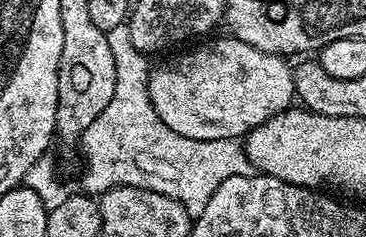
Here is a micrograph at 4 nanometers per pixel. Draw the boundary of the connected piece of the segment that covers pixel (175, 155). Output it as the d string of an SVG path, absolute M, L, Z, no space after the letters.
M127 23L117 25L107 31L108 48L112 48L112 56L116 60L116 92L112 92L112 100L108 100L108 108L88 124L82 134L82 158L86 161L86 171L82 174L81 189L91 196L101 196L107 190L115 190L118 186L135 186L141 190L151 190L157 194L176 200L186 209L191 219L197 220L204 208L208 208L208 200L212 200L212 192L228 180L228 176L244 176L251 173L250 161L246 159L246 151L241 141L233 138L217 138L216 140L192 140L188 136L180 136L180 132L172 132L160 116L156 116L156 108L152 108L152 100L148 92L150 71L152 69L147 55L140 53L136 44L132 44L131 30Z

